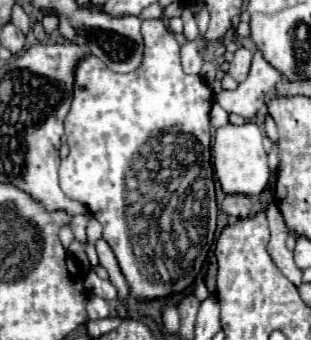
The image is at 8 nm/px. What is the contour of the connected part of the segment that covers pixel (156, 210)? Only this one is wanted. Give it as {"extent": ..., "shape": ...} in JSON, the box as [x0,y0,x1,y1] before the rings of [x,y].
{"extent":[59,19,217,301],"shape":[[[163,19],[143,21],[141,31],[143,31],[143,39],[145,39],[145,57],[143,57],[141,67],[127,73],[127,75],[113,73],[111,69],[107,69],[103,65],[101,59],[97,59],[93,55],[79,61],[77,71],[75,71],[73,105],[71,105],[71,111],[65,119],[65,135],[67,135],[67,145],[69,145],[69,157],[61,161],[59,179],[61,179],[61,189],[65,191],[65,195],[85,203],[89,207],[89,211],[97,217],[97,221],[103,225],[103,239],[111,245],[111,249],[113,249],[113,253],[119,261],[119,267],[121,267],[121,271],[127,279],[131,295],[137,301],[155,301],[155,299],[163,299],[163,297],[171,297],[171,295],[187,291],[195,283],[195,279],[199,277],[199,273],[203,269],[203,263],[207,261],[207,255],[209,255],[211,245],[215,241],[217,203],[215,203],[213,167],[211,167],[211,153],[209,153],[211,151],[209,149],[209,137],[211,137],[210,111],[211,105],[213,105],[213,91],[209,89],[209,85],[199,75],[185,75],[183,73],[181,61],[179,61],[179,43],[175,41],[173,33],[167,29]]]}

